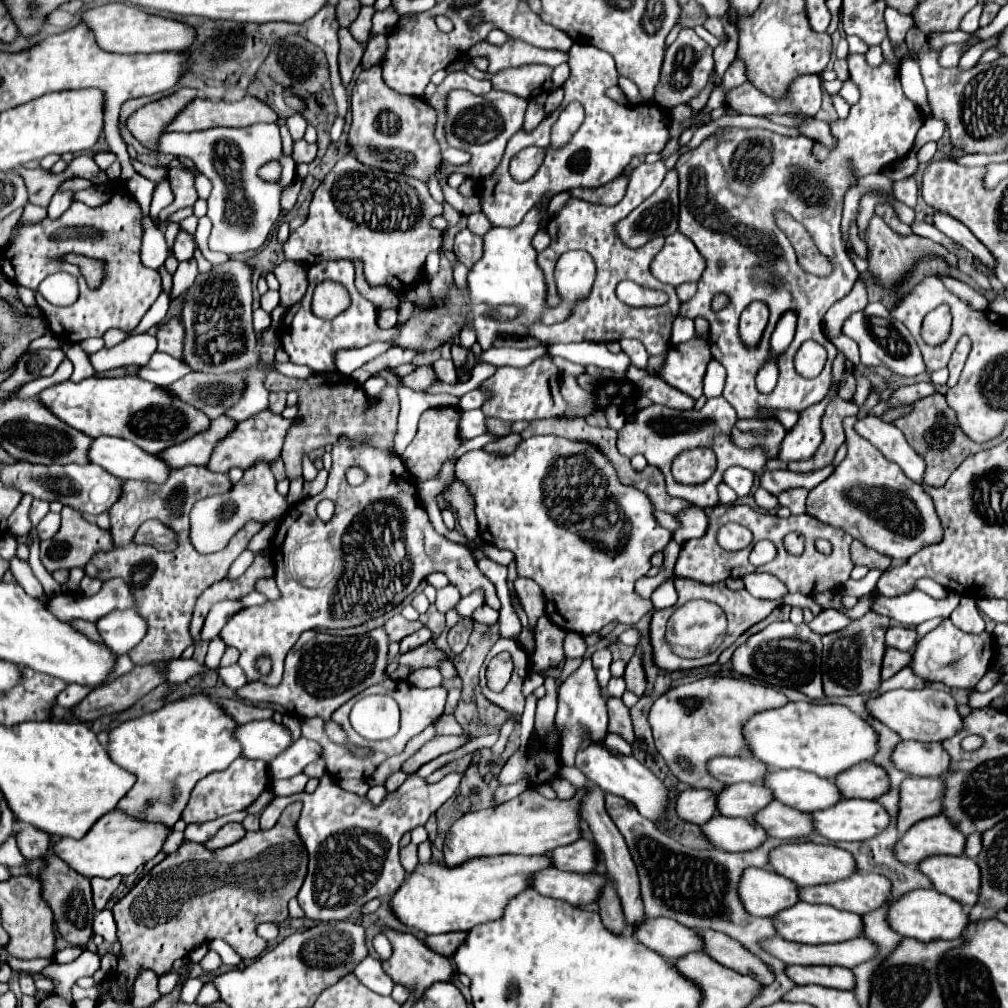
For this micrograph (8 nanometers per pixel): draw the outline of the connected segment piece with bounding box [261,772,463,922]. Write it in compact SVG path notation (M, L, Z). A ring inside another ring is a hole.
M453 772L437 784L427 784L413 774L401 788L387 794L379 806L373 806L365 796L339 788L329 776L323 776L317 790L311 794L299 792L287 798L273 798L273 802L261 812L261 830L273 828L287 804L295 800L303 802L297 832L309 852L309 872L297 900L305 910L305 916L317 922L345 920L365 902L393 894L407 874L399 862L401 836L423 826L427 818L455 794L461 778L463 774ZM347 854L359 854L359 868L357 858Z

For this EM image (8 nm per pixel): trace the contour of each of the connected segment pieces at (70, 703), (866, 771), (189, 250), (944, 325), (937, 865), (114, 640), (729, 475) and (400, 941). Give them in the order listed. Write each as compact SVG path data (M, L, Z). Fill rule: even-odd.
M69 684L57 698L57 704L59 706L65 706L65 708L75 708L91 690L95 690L93 686L81 686L81 684Z
M859 762L851 770L843 770L835 778L835 786L843 798L867 798L875 800L889 790L889 778L883 768L871 762Z
M179 230L177 234L177 240L175 240L175 246L173 246L173 254L179 262L183 260L191 260L195 251L195 242L193 242L193 236L189 236L187 232Z
M939 306L925 316L921 336L929 346L939 346L947 340L949 330L951 330L951 312L947 306Z
M929 856L917 868L929 876L933 890L961 902L975 904L979 898L981 874L975 860L967 856Z
M115 610L109 616L101 618L97 622L97 628L113 656L129 654L129 650L133 650L133 646L137 646L141 638L145 638L147 630L145 618L141 618L141 614L137 614L135 610Z
M729 468L725 472L725 484L731 486L737 492L737 496L747 496L753 488L753 480L755 474L745 468Z
M385 930L383 934L389 938L389 942L391 942L391 946L393 946L393 956L389 958L389 962L383 962L383 970L393 978L395 984L401 984L401 986L409 988L411 992L415 992L415 1000L419 1000L419 998L423 996L423 992L425 992L429 986L433 986L435 982L451 982L453 978L459 976L459 974L451 968L451 962L449 962L445 956L441 956L441 954L429 950L429 948L427 948L421 940L417 940L415 936L411 936L411 934L401 934L401 932L393 932L393 930Z

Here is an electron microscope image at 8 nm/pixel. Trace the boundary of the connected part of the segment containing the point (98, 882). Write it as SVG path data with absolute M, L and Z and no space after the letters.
M113 876L113 878L93 878L91 880L91 888L93 888L93 902L97 910L103 910L105 904L109 902L111 894L117 890L121 882L121 876Z

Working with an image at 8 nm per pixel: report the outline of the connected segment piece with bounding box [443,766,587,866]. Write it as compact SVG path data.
M561 766L559 774L577 788L577 794L571 800L547 800L539 792L529 788L521 796L503 802L495 808L467 812L451 826L451 830L445 836L445 844L443 844L445 864L457 866L469 858L497 856L497 854L537 856L537 854L547 854L557 846L575 842L581 836L579 798L587 788L587 778L575 766Z

